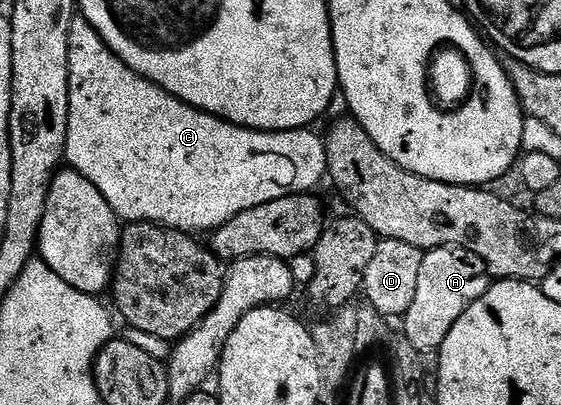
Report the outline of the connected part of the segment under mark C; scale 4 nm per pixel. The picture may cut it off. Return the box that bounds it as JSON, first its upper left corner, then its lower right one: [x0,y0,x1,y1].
[64,16,328,232]

